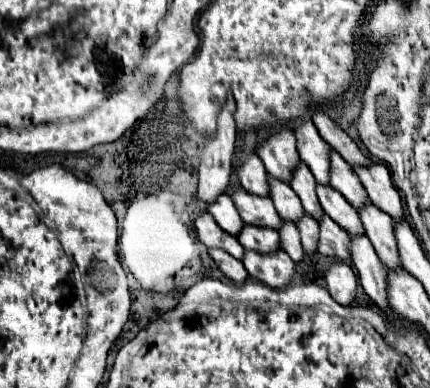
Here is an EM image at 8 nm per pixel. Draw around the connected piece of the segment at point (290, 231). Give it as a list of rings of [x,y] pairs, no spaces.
[[[282,220],[282,226],[280,226],[278,232],[280,232],[280,248],[284,252],[288,252],[294,262],[300,262],[304,258],[304,250],[302,250],[302,244],[300,244],[300,238],[298,238],[298,230],[296,230],[294,222]]]

